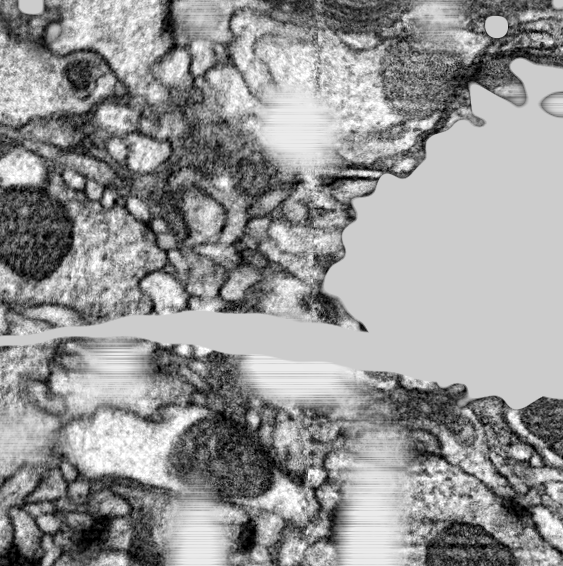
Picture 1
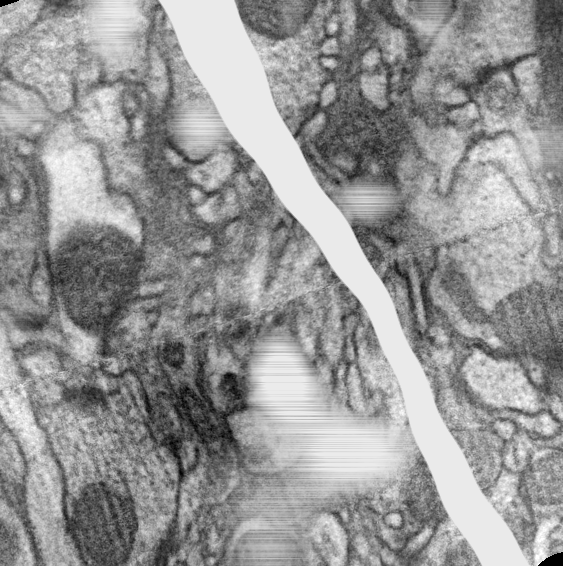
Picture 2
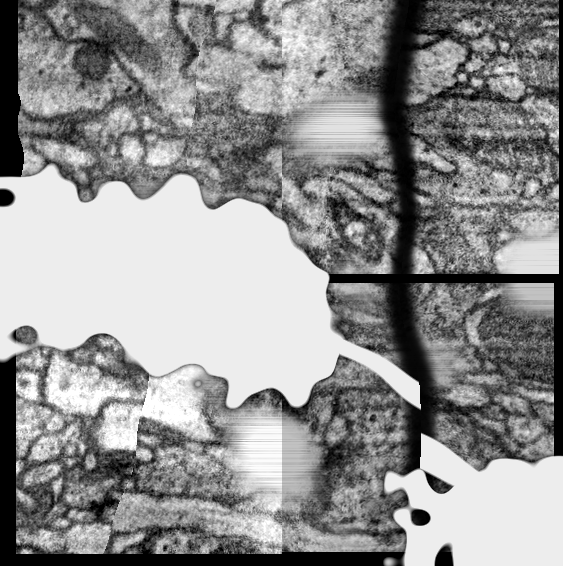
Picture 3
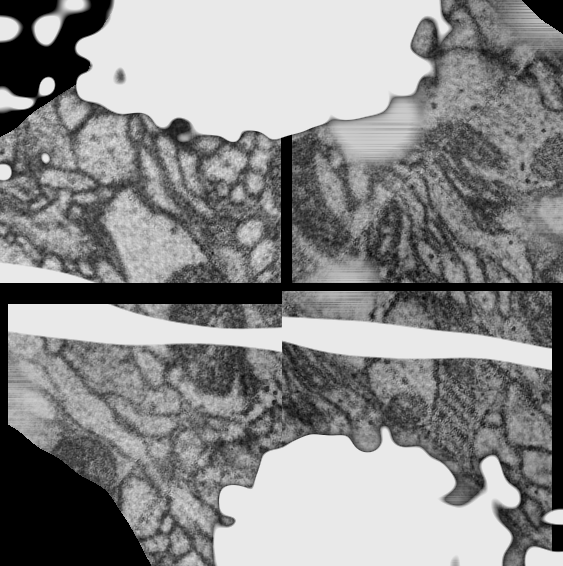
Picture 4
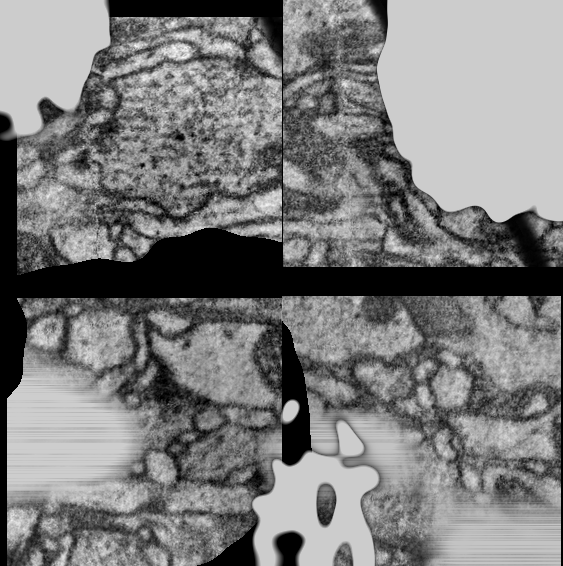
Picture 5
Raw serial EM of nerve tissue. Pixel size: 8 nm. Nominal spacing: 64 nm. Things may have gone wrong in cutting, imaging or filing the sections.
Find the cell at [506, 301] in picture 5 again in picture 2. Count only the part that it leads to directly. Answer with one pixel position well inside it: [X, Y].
[444, 148]

